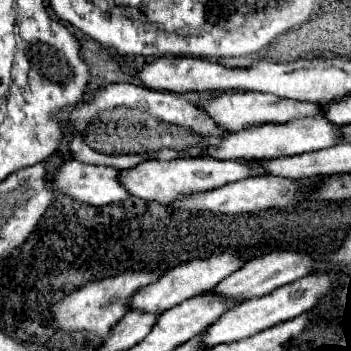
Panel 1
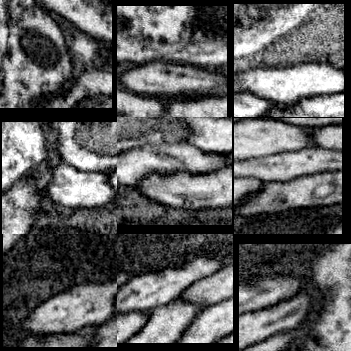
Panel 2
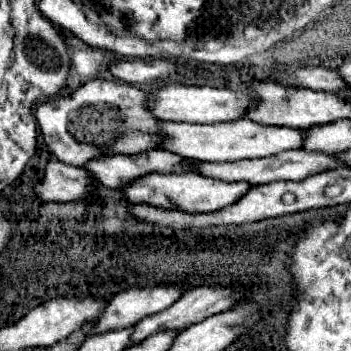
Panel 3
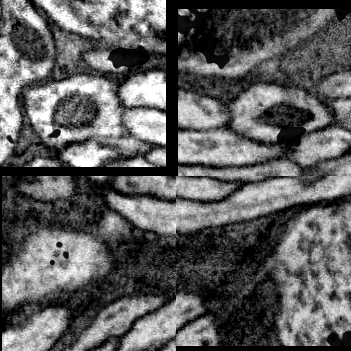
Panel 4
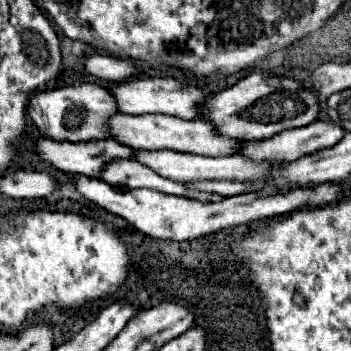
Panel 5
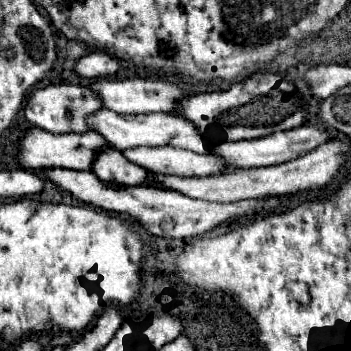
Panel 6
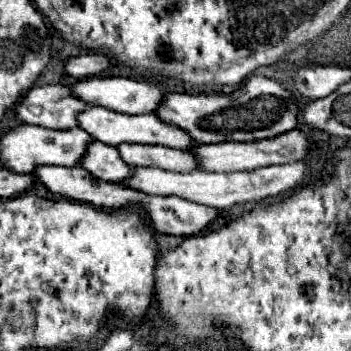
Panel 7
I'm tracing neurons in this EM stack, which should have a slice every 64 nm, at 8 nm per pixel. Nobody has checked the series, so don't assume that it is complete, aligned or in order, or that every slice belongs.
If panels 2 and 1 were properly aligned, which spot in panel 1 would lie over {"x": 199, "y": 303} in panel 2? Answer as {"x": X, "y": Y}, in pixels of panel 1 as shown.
{"x": 200, "y": 312}

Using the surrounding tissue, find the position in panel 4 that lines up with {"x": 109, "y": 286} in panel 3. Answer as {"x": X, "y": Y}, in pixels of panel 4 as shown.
{"x": 111, "y": 286}

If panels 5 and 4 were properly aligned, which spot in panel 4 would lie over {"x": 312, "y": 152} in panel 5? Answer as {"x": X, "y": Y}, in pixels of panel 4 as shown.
{"x": 314, "y": 160}

